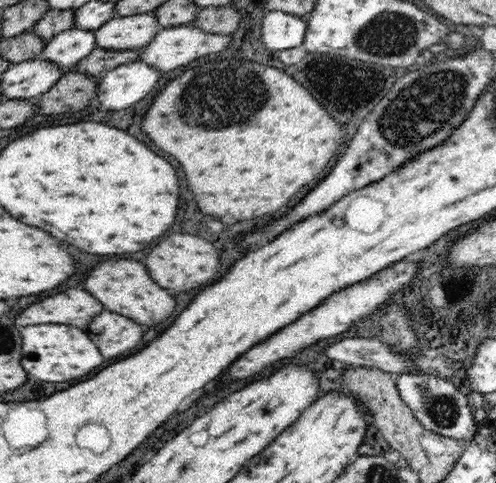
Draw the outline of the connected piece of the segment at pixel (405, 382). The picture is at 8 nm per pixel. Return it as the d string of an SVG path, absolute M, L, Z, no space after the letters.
M412 372L398 376L397 389L402 401L426 430L456 440L468 440L477 433L479 422L476 421L474 407L469 401L468 389L463 384L432 374Z

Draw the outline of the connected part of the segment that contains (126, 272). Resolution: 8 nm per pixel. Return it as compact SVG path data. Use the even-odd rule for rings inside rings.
M114 260L114 262L104 262L94 266L86 278L82 280L84 290L88 290L92 296L96 296L106 310L124 314L130 320L138 320L138 324L156 324L168 318L176 306L174 298L160 288L152 278L148 276L144 264L136 260Z

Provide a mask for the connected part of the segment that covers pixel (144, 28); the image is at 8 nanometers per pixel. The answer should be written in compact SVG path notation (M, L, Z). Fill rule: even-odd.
M153 13L114 17L95 30L96 46L110 51L142 49L159 31Z

